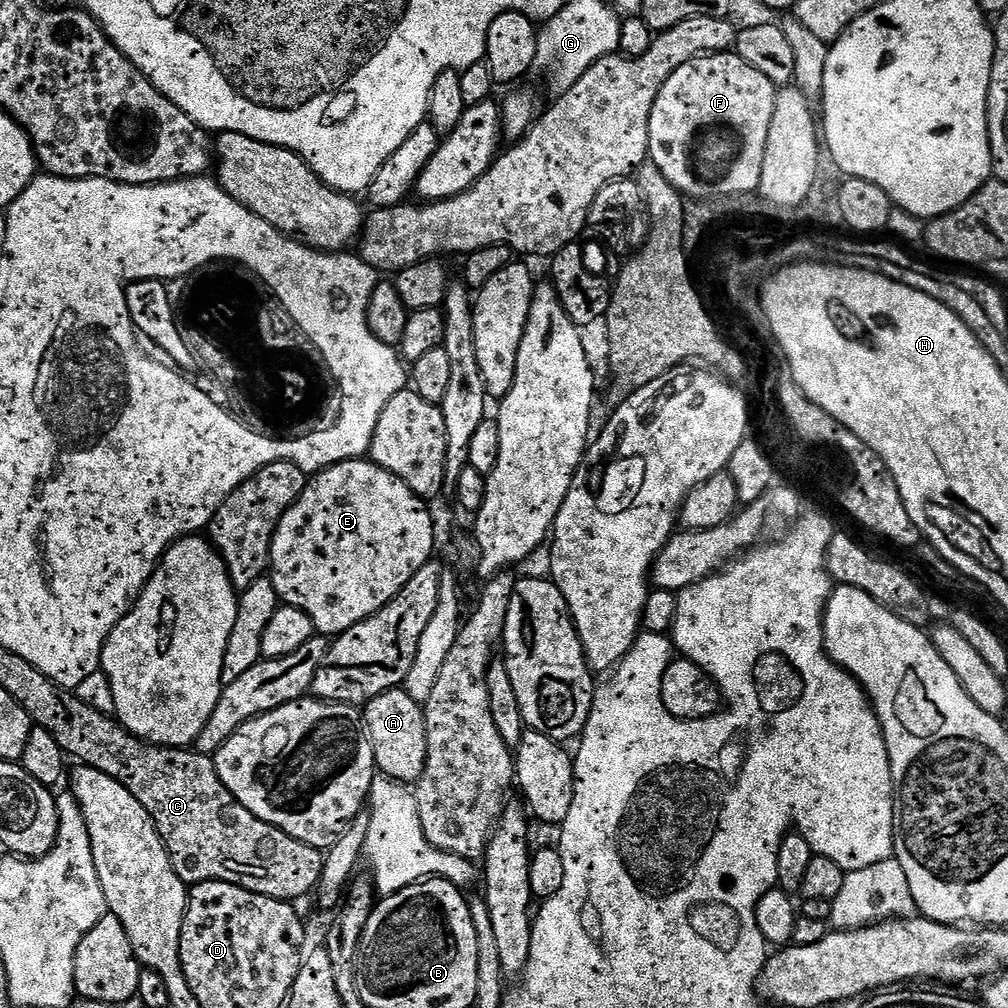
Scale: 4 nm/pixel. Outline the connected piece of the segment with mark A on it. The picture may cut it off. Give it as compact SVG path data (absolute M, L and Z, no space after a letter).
M403 687L391 688L369 700L362 708L362 723L368 734L368 741L372 744L376 770L381 777L397 780L399 784L415 785L419 780L426 762L426 732L424 730L424 709L421 701L410 698Z

